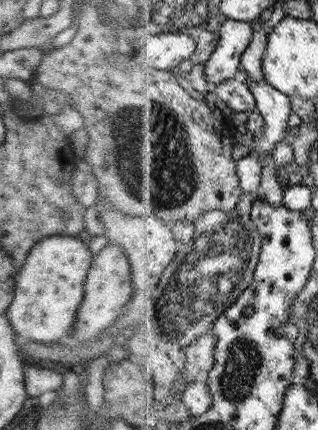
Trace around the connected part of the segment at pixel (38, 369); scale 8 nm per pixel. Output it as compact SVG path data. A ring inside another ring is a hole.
M27 361L24 366L24 380L28 397L39 397L46 391L58 392L63 385L64 375L44 368L38 361Z

